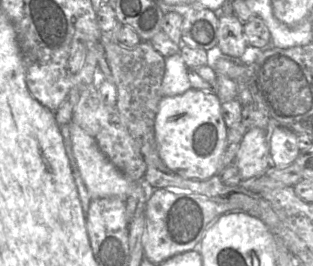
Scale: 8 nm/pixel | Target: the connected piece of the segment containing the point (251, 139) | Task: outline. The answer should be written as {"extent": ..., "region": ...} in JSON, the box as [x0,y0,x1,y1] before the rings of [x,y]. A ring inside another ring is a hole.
{"extent":[234,127,272,181],"region":[[[254,127],[244,134],[234,164],[241,179],[246,181],[263,175],[272,166],[266,132],[263,129]]]}

